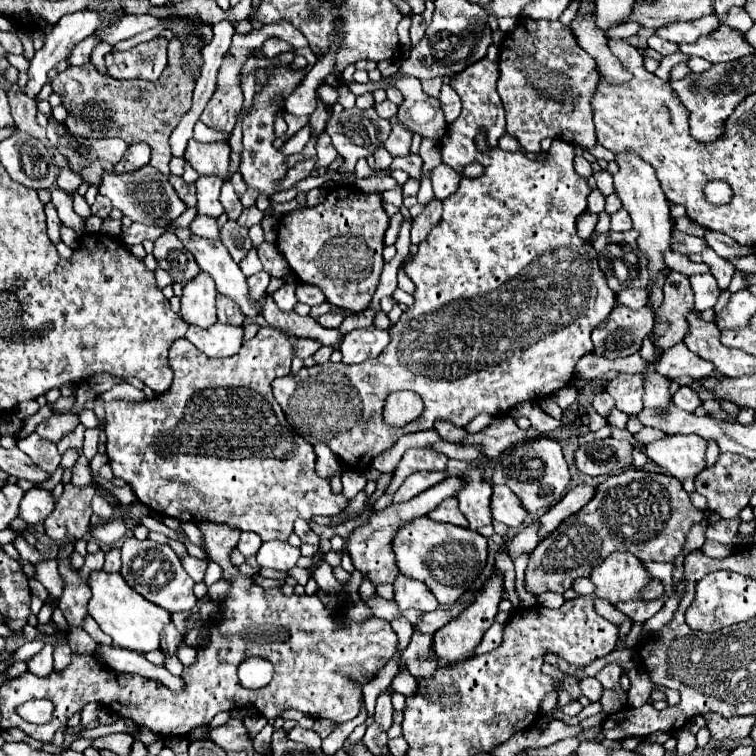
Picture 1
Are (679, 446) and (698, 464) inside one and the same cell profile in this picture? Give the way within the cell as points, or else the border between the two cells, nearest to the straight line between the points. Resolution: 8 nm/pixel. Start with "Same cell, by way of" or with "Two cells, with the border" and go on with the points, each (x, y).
Same cell, by way of (690, 453)

